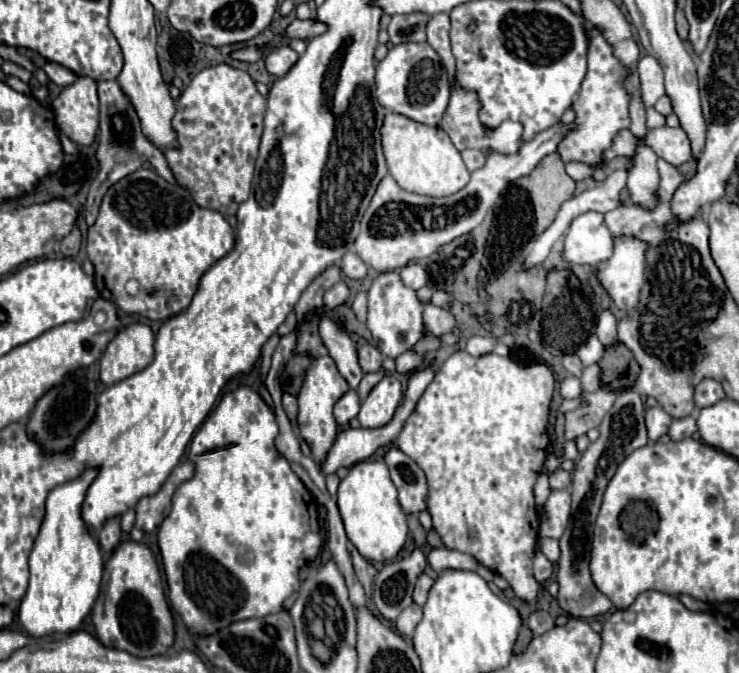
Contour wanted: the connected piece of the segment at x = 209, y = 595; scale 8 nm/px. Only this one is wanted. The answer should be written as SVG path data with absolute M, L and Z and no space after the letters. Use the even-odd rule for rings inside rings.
M239 387L223 395L219 405L191 439L189 455L199 455L195 461L195 477L177 487L173 509L161 523L157 541L167 575L169 601L173 609L181 613L185 627L195 637L209 637L231 623L283 611L285 599L299 589L299 569L307 563L305 555L319 555L323 539L319 533L317 507L311 511L311 493L291 471L289 463L277 453L274 441L278 434L275 415L257 391Z

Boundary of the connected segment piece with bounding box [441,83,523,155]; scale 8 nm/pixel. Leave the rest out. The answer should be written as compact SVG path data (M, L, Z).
M459 83L453 85L451 89L451 99L447 105L447 111L441 119L441 129L451 137L453 145L463 151L463 149L479 149L483 153L501 153L501 155L513 155L519 151L523 145L523 125L515 121L503 121L497 127L487 127L479 119L481 111L481 101L477 99L477 93L463 89Z

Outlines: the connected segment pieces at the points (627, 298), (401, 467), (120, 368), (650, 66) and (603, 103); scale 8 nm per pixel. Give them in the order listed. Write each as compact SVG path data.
M615 239L611 259L597 267L597 275L619 309L633 309L645 281L645 243L639 239Z
M397 447L389 449L385 463L399 491L399 503L407 515L427 509L427 479L423 469Z
M131 323L117 331L101 357L101 381L113 385L137 371L143 371L153 361L155 335L143 323Z
M649 55L641 57L639 75L641 75L641 91L645 95L645 105L649 107L649 111L653 111L655 101L665 93L661 65L653 57L649 57Z
M589 27L589 39L591 39L589 69L581 85L579 97L573 103L573 109L577 113L575 117L577 131L573 131L573 135L567 135L557 147L557 153L563 157L565 163L569 161L597 163L597 159L601 159L601 151L609 147L609 143L613 143L613 135L619 129L629 127L629 111L627 111L629 97L625 95L625 89L621 87L621 75L625 75L625 69L617 63L611 47L605 43L605 39L601 37L597 29Z

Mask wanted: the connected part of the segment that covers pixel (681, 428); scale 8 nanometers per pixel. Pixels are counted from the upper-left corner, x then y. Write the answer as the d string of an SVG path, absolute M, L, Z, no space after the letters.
M693 415L681 417L681 419L673 419L673 423L671 423L671 427L669 427L669 435L671 435L673 441L691 437L695 431L697 431L697 421L695 421Z

